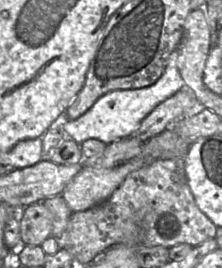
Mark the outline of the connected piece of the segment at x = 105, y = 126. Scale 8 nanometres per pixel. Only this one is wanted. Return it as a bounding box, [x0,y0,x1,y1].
[59,50,185,145]

